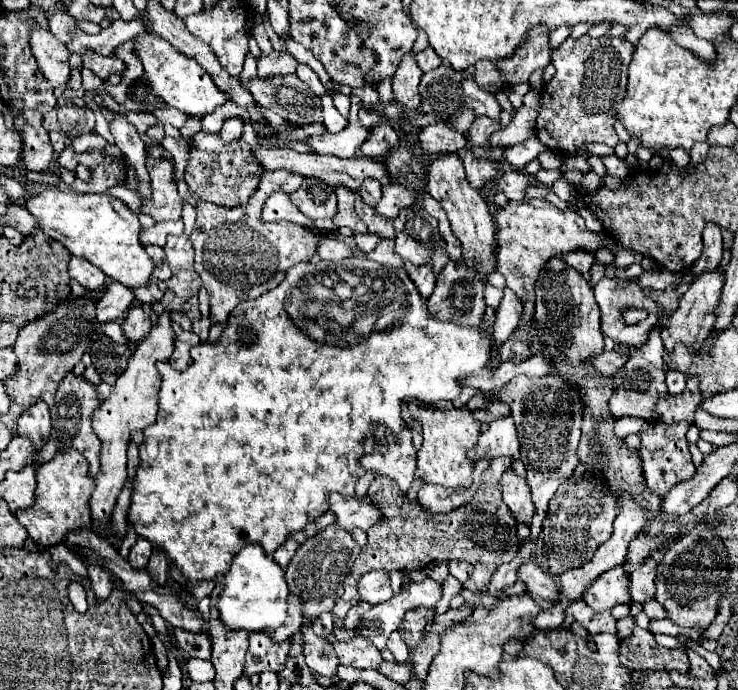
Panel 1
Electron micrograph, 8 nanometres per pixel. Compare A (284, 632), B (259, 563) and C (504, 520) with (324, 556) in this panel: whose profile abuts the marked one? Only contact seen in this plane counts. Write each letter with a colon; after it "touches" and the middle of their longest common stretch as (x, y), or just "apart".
A: touches (302, 602)
B: touches (286, 582)
C: touches (345, 578)

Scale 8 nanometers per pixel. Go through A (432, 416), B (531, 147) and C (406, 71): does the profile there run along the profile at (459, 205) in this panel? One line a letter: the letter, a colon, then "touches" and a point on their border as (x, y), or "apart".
A: apart
B: apart
C: apart

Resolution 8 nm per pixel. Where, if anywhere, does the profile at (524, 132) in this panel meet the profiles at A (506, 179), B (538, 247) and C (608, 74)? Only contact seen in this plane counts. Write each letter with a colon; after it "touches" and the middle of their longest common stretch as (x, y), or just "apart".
A: apart
B: apart
C: touches (538, 112)

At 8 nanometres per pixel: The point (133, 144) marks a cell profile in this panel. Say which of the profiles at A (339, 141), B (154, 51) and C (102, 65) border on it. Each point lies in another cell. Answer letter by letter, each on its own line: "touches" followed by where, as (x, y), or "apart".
A: apart
B: apart
C: apart

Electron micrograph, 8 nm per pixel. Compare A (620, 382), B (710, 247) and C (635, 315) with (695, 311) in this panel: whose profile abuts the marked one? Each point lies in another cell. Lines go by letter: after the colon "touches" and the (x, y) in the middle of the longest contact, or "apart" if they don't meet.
A: touches (663, 343)
B: touches (706, 270)
C: apart

